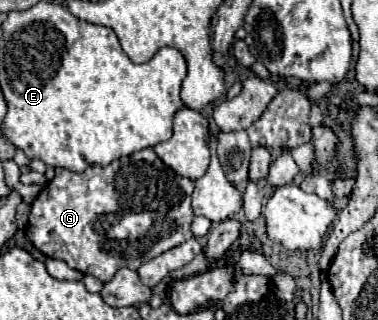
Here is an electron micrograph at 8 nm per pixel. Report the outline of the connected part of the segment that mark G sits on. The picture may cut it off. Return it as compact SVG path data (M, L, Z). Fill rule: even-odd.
M141 149L131 157L121 157L107 167L91 165L83 173L67 169L55 169L53 181L49 181L31 205L29 225L25 229L29 241L47 257L65 261L71 269L93 275L103 283L111 281L117 269L139 269L145 261L181 245L191 239L191 193L193 181L177 175L169 169L153 149Z

